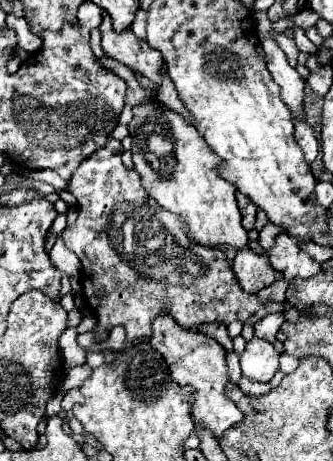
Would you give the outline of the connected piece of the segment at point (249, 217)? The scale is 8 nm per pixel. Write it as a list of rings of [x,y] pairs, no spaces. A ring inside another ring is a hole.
[[[241,192],[237,194],[237,204],[239,204],[239,210],[241,210],[241,214],[243,214],[243,228],[245,230],[251,230],[253,228],[253,224],[255,224],[255,206],[253,206],[253,202],[249,202],[249,198],[247,196],[243,196]]]

